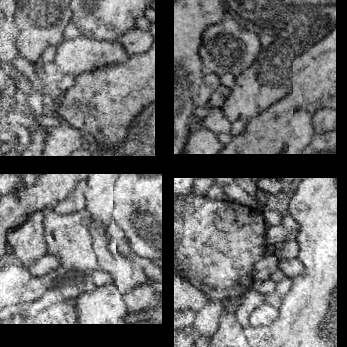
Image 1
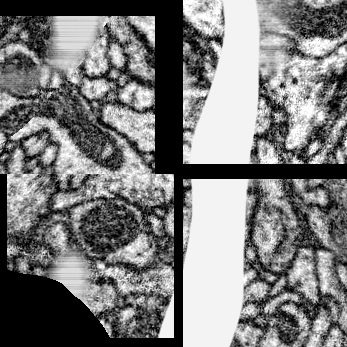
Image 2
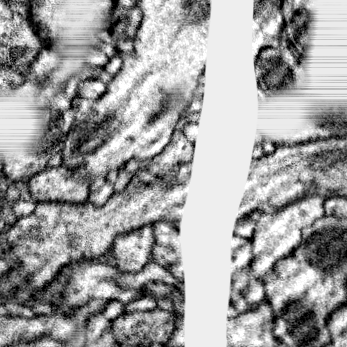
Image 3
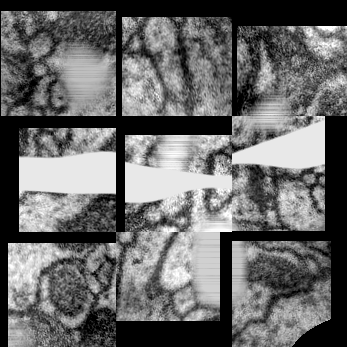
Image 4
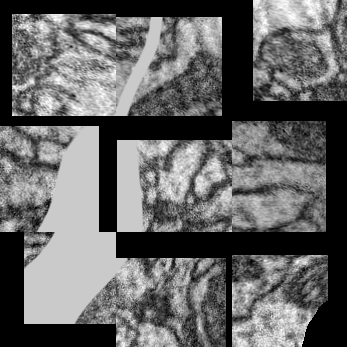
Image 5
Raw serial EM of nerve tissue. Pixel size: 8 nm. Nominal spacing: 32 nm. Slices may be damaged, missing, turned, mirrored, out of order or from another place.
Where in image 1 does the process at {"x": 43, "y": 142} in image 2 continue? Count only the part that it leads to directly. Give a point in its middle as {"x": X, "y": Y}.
{"x": 293, "y": 268}

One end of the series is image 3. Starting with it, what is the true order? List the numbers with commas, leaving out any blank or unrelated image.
3, 1, 4, 5, 2

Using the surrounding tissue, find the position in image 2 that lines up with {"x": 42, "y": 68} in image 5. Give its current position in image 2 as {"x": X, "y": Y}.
{"x": 119, "y": 203}

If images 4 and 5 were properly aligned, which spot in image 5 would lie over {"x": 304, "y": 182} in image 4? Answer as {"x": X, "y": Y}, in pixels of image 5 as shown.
{"x": 138, "y": 346}

